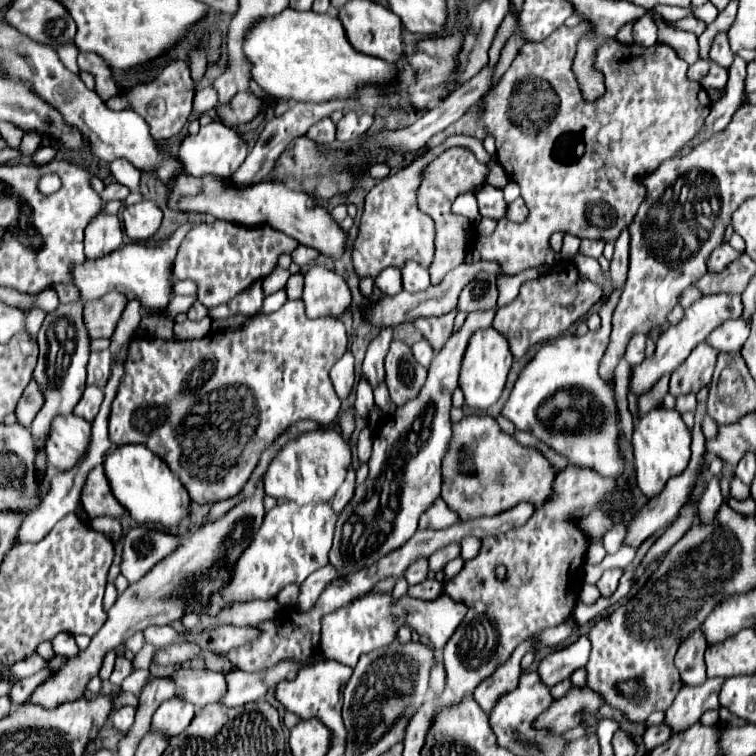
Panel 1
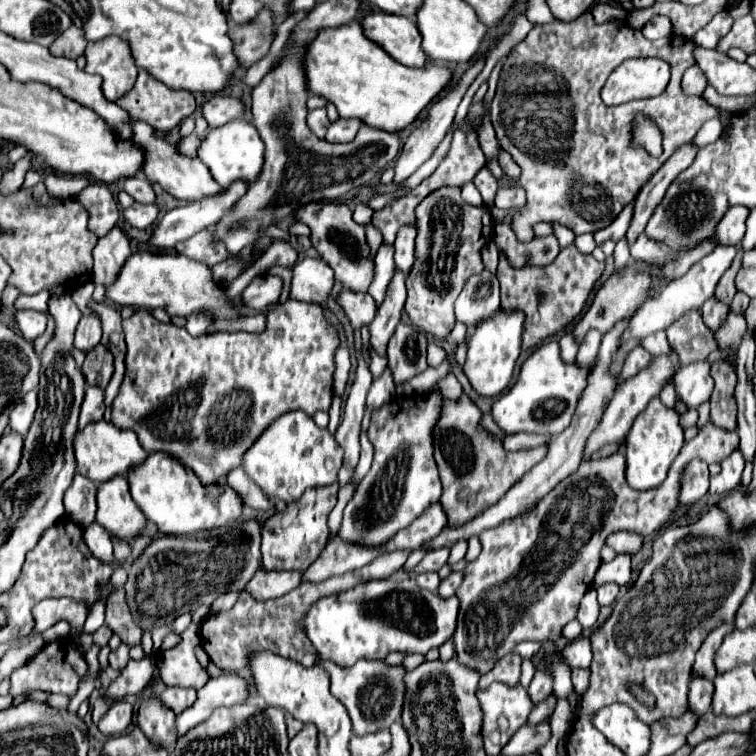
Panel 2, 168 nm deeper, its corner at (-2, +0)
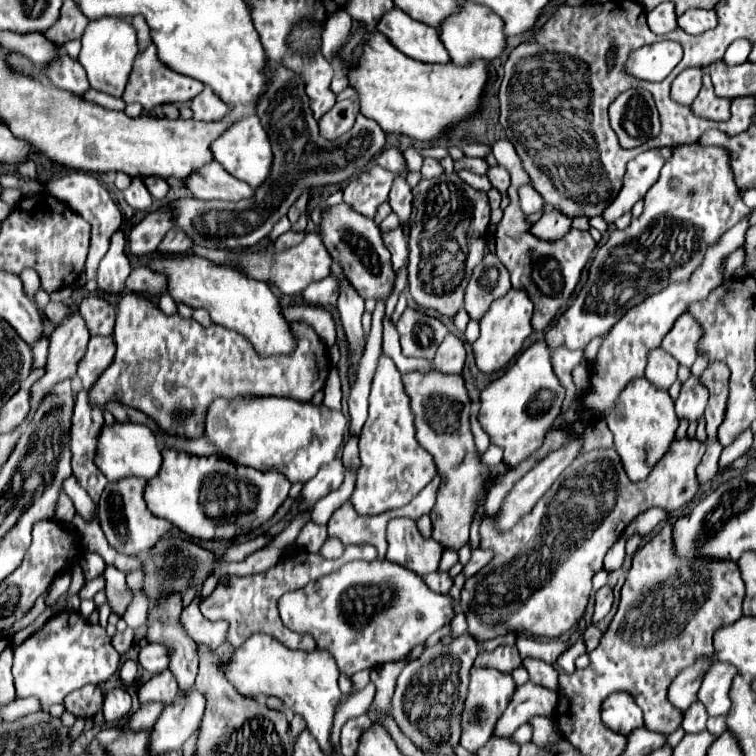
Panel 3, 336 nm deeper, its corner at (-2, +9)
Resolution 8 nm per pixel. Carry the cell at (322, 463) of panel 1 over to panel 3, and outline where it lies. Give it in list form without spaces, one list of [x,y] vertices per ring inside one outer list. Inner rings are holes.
[[[285,397],[219,399],[211,403],[205,419],[207,437],[231,463],[253,467],[257,471],[277,471],[291,483],[309,481],[321,465],[335,459],[343,445],[345,427],[347,419],[341,411]]]

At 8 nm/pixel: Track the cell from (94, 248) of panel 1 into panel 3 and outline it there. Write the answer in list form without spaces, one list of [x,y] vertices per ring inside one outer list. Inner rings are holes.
[[[119,229],[111,237],[111,247],[107,255],[99,263],[97,271],[97,285],[105,293],[123,293],[125,291],[125,279],[131,273],[131,263],[127,257],[127,237]]]

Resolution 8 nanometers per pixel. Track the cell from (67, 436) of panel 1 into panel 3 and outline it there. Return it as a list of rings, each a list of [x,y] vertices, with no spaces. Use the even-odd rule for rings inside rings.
[[[115,421],[113,425],[103,425],[97,437],[95,465],[107,477],[107,481],[119,481],[123,477],[143,477],[143,479],[155,477],[161,467],[161,453],[157,447],[155,433],[147,425],[139,423]]]

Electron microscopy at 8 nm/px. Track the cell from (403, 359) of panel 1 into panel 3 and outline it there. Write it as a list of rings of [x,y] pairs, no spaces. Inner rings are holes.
[[[409,307],[401,315],[397,323],[397,331],[405,357],[423,357],[429,361],[433,361],[435,349],[449,333],[439,319]]]

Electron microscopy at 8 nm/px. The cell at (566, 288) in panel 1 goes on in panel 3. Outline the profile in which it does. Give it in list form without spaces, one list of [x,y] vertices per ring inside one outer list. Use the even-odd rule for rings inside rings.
[[[499,139],[493,143],[493,155],[495,155],[497,163],[511,173],[511,189],[507,191],[511,197],[511,203],[505,209],[505,215],[495,231],[497,257],[507,267],[513,289],[523,289],[535,305],[535,311],[531,317],[533,331],[543,331],[557,317],[559,309],[563,309],[567,305],[567,301],[571,299],[571,295],[581,279],[581,271],[587,265],[597,243],[591,239],[591,235],[587,231],[577,231],[577,229],[571,229],[563,239],[553,241],[553,243],[535,239],[529,233],[529,223],[525,223],[525,215],[519,207],[519,197],[517,197],[517,187],[523,183],[529,183],[529,177],[521,165],[521,159],[517,157],[513,145],[507,139]]]

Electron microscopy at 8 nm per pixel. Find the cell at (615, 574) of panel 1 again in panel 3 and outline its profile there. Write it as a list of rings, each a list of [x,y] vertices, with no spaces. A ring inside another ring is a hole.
[[[603,585],[597,593],[595,593],[595,615],[593,615],[593,623],[601,621],[609,609],[611,609],[611,603],[613,603],[613,591],[609,585]]]

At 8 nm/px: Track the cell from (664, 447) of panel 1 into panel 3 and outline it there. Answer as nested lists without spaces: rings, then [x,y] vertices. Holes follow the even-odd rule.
[[[645,377],[631,381],[623,395],[617,399],[617,411],[623,411],[621,419],[609,417],[607,425],[615,437],[615,451],[621,457],[625,473],[631,481],[643,481],[651,473],[651,469],[663,459],[669,451],[671,441],[675,439],[675,431],[679,427],[679,417],[673,409],[673,401],[667,391],[655,389]]]

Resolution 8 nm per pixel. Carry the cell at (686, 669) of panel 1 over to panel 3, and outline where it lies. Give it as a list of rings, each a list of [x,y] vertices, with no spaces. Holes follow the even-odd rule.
[[[695,701],[691,703],[691,707],[687,709],[685,713],[685,719],[683,719],[683,729],[687,733],[699,733],[699,731],[705,731],[705,725],[707,725],[707,709],[701,701]]]

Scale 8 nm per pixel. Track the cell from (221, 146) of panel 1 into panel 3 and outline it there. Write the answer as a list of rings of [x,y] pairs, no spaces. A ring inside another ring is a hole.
[[[257,115],[243,117],[237,123],[233,123],[231,127],[227,127],[211,143],[211,153],[213,153],[213,159],[217,163],[221,163],[223,169],[227,169],[227,173],[231,173],[233,177],[237,177],[241,181],[247,181],[253,189],[257,189],[267,179],[267,173],[271,167],[271,145],[269,145],[267,131],[261,127]]]

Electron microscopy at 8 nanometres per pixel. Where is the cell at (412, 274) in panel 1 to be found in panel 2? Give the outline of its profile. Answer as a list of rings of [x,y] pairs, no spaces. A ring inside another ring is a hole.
[[[403,226],[395,238],[395,264],[409,274],[411,262],[415,258],[415,228],[413,226]]]

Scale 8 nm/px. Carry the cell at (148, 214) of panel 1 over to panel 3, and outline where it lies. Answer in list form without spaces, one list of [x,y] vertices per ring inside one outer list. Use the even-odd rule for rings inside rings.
[[[133,177],[131,185],[123,191],[123,197],[125,197],[125,201],[127,201],[133,209],[137,209],[137,211],[145,211],[145,209],[149,209],[151,203],[153,203],[153,199],[151,199],[151,195],[147,193],[141,177]]]

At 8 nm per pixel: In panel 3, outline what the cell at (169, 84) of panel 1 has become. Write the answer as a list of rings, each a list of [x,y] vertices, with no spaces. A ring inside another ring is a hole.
[[[149,45],[143,53],[139,53],[135,57],[133,71],[131,71],[129,83],[127,83],[125,93],[123,93],[123,101],[127,105],[129,103],[141,103],[145,111],[151,111],[157,105],[165,105],[165,103],[187,103],[189,99],[199,95],[203,91],[203,87],[205,87],[203,83],[199,83],[195,79],[189,79],[189,77],[183,77],[183,75],[167,69],[165,65],[159,65],[157,49],[153,45]]]

